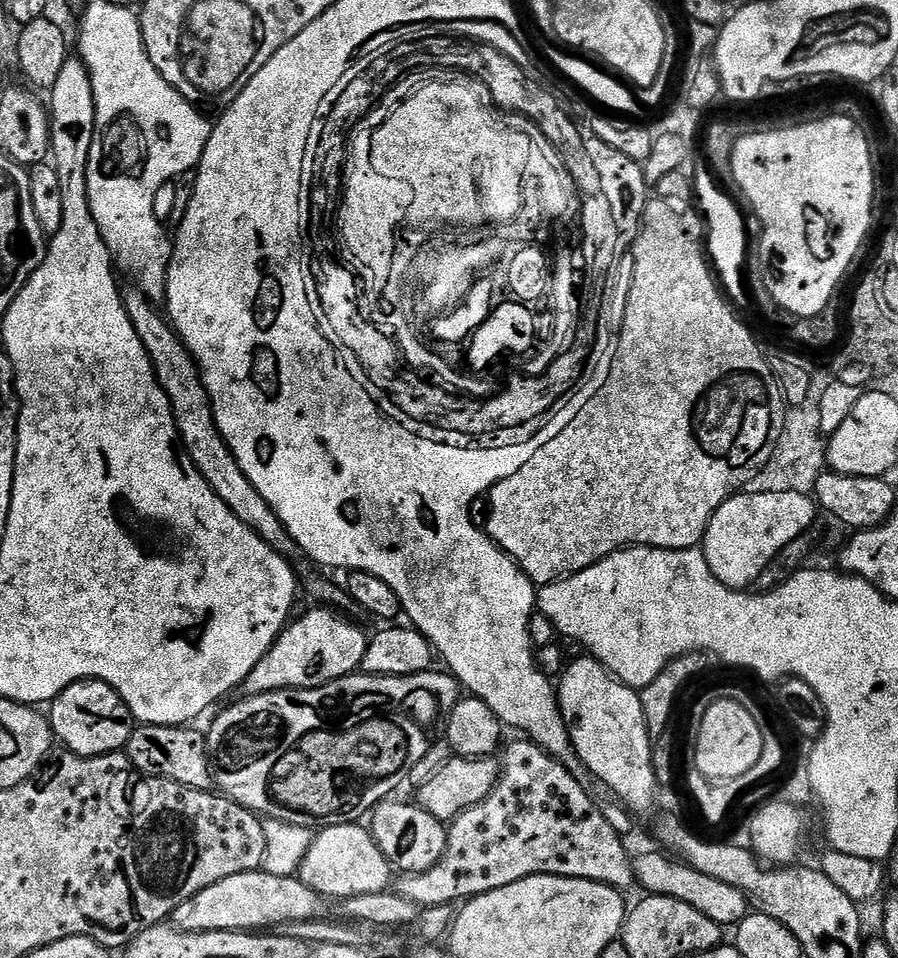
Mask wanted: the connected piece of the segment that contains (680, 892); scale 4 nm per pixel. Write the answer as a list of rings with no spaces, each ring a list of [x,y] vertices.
[[[648,852],[641,860],[637,859],[634,867],[639,887],[644,887],[645,893],[654,896],[678,898],[686,902],[686,906],[694,906],[694,910],[702,910],[706,918],[714,918],[714,922],[722,926],[735,926],[749,915],[750,905],[743,892],[734,890],[734,886],[726,886],[726,882],[718,882],[718,878],[710,878],[706,874],[695,872],[687,864],[673,860],[667,860],[656,852]]]

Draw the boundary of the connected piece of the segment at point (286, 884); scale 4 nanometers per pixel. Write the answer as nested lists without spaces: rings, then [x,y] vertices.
[[[263,869],[234,874],[220,882],[199,891],[194,897],[178,906],[172,913],[170,920],[173,927],[184,932],[218,932],[218,931],[261,931],[275,928],[280,924],[294,921],[308,921],[317,919],[323,912],[323,897],[319,892],[302,883],[299,877],[274,876]]]

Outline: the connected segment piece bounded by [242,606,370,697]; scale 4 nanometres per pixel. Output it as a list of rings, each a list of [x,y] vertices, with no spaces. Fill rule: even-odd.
[[[315,607],[305,616],[297,615],[280,633],[266,658],[250,670],[242,685],[245,697],[287,688],[321,688],[323,684],[353,675],[363,665],[369,633],[364,633],[356,622],[339,616],[331,608]]]

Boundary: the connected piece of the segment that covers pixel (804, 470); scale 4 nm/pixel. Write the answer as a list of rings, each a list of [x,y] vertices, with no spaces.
[[[815,403],[796,406],[784,417],[782,434],[770,462],[753,480],[746,482],[742,489],[746,494],[802,494],[815,493],[818,478],[826,471],[826,452],[823,447],[816,448],[818,439],[817,424],[819,410]]]

